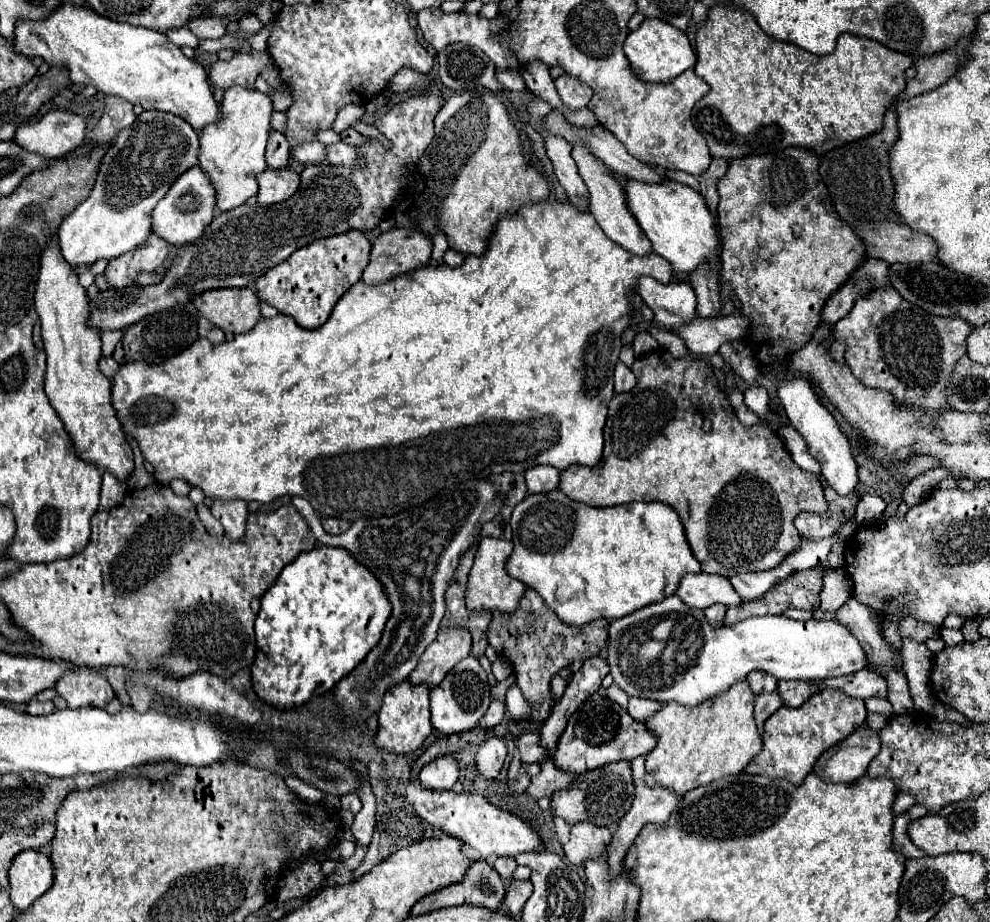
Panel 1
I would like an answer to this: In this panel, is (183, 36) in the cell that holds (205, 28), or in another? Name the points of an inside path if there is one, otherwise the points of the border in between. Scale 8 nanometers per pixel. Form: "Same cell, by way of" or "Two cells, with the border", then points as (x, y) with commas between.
Two cells, with the border (187, 25), (190, 28), (190, 31), (192, 31), (192, 33), (194, 33), (194, 35), (196, 35), (196, 37), (198, 37), (198, 39), (201, 40)

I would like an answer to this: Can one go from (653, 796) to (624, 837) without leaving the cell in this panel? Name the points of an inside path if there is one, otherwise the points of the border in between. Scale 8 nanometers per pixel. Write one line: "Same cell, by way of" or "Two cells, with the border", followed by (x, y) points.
Same cell, by way of (637, 821)

